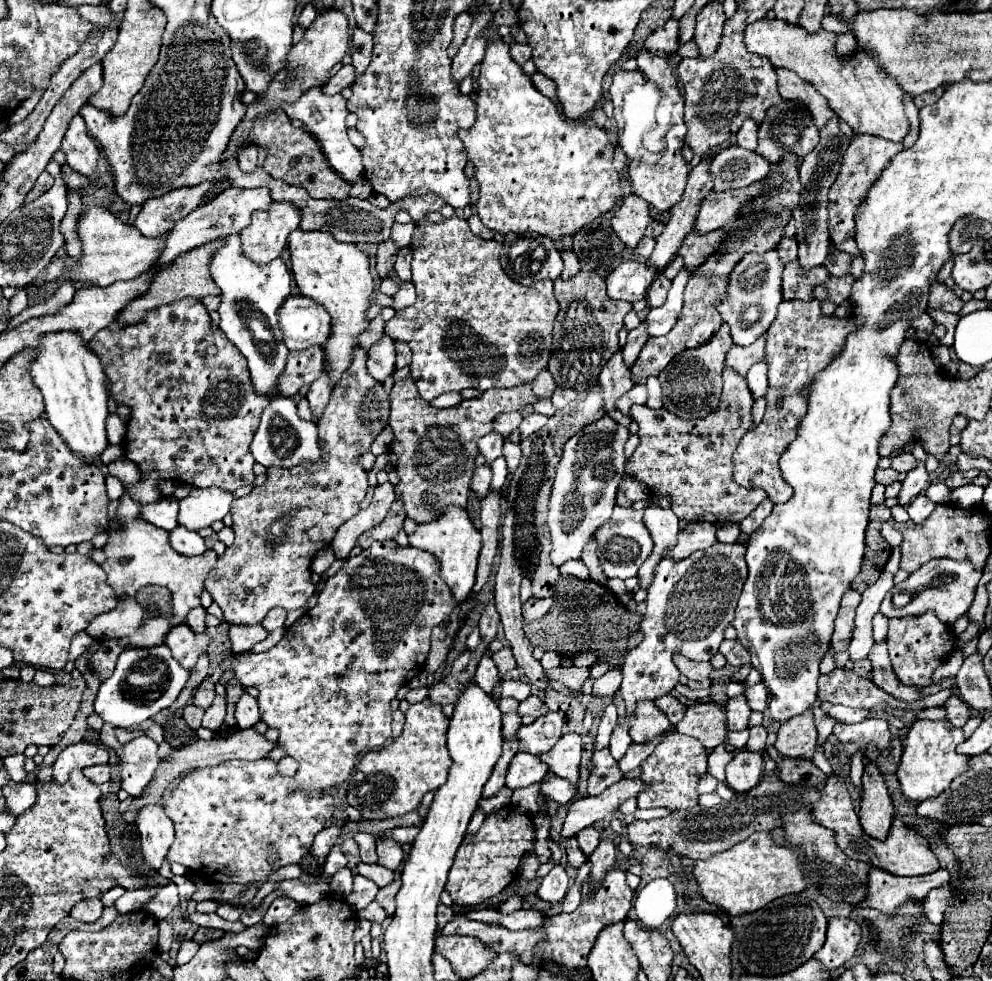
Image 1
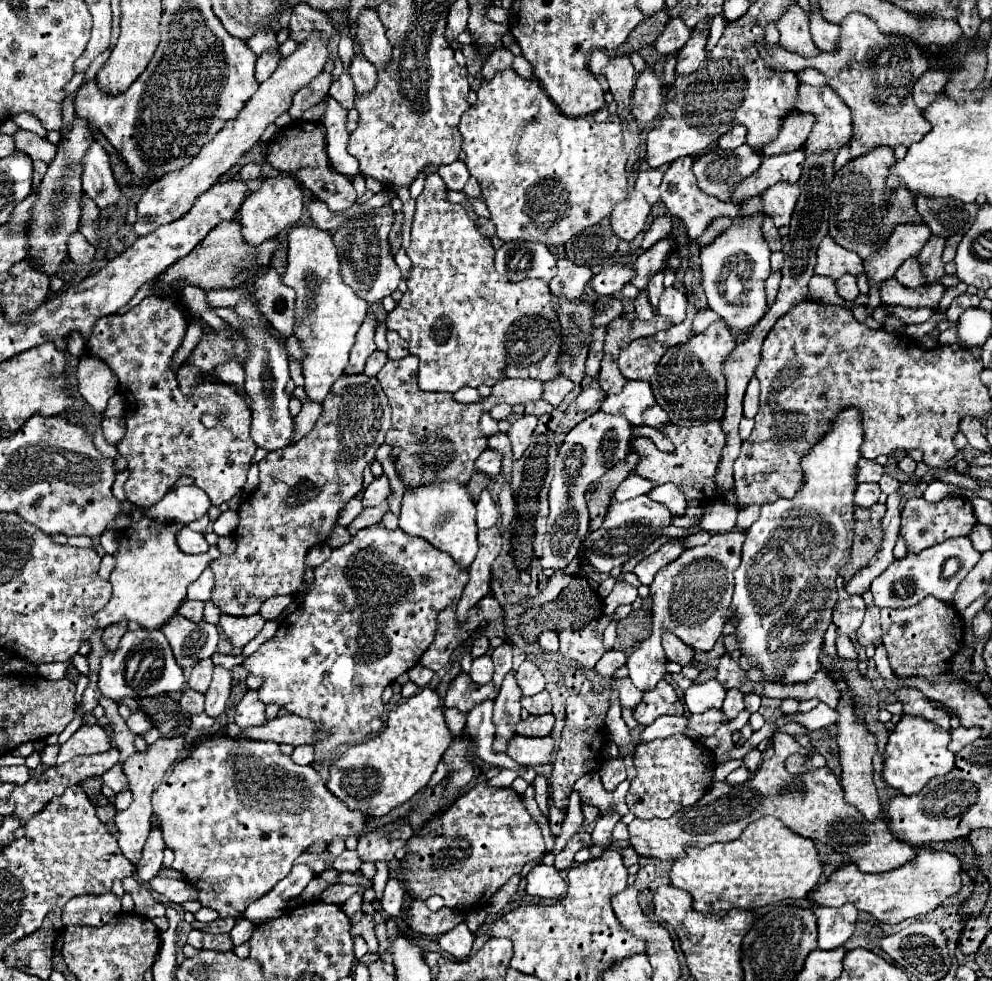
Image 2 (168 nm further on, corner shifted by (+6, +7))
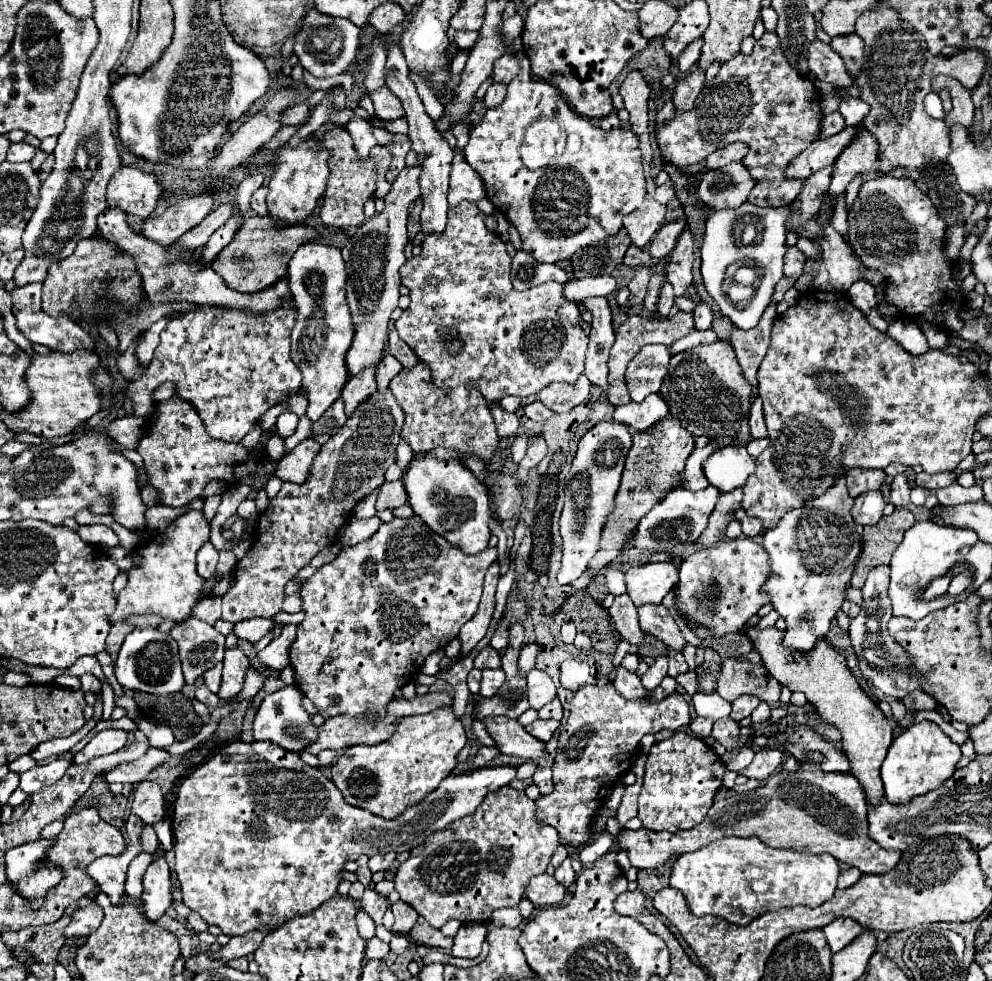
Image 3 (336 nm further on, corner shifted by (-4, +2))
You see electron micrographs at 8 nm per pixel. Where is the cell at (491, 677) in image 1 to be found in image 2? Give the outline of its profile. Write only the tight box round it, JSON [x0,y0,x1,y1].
[469,655,493,685]

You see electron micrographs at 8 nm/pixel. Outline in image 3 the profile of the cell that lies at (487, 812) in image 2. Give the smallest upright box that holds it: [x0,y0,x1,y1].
[397,788,559,928]

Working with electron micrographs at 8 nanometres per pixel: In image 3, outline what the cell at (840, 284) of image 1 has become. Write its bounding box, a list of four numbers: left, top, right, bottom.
[847,280,877,314]

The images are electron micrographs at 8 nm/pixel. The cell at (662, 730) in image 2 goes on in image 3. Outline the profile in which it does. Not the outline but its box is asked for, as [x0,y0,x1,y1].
[689,718,715,736]

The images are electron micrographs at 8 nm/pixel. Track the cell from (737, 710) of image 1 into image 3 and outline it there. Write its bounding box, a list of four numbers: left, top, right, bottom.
[731,694,759,720]

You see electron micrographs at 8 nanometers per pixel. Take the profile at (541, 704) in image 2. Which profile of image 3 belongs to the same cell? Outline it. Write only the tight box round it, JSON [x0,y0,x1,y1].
[539,698,563,720]

